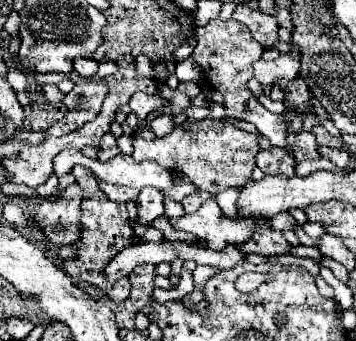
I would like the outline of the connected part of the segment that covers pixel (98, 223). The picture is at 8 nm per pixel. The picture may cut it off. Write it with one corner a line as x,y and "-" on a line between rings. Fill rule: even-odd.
75,166
73,174
77,178
77,184
83,188
83,218
81,218
81,240
75,244
77,250
77,260
65,260
63,270
65,274
69,274
73,278
73,282
87,282
93,284
97,288
101,288
111,300
115,302
123,302
129,294
129,280
119,280
115,284
107,282
103,274
103,266
109,262
109,258
113,258
119,250
127,248
133,244
133,228
131,224
127,224
127,208
125,204
119,202
111,202
107,196
103,196
103,192
97,186
97,178
91,174
91,170
83,168
83,166

